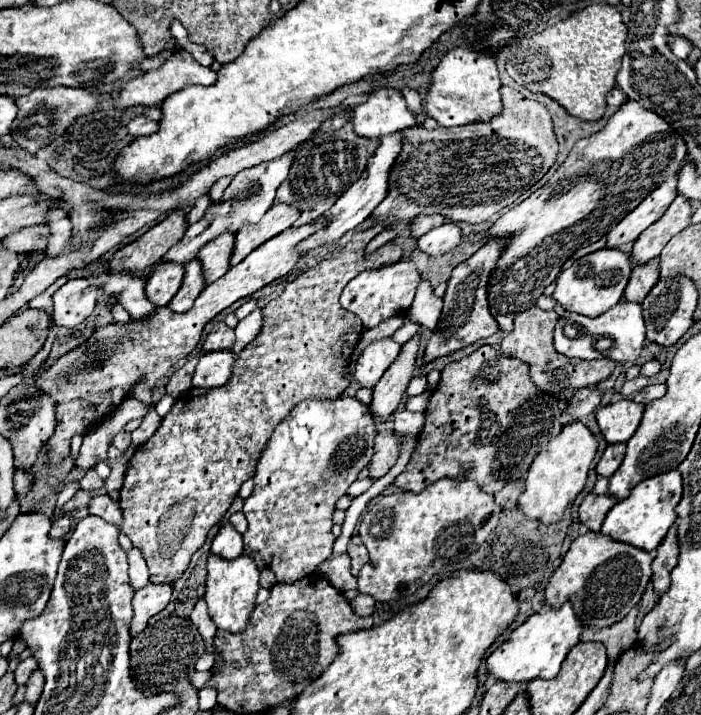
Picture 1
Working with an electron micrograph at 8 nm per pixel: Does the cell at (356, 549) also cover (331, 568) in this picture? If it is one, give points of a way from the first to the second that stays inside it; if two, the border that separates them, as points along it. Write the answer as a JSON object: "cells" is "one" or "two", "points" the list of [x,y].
{"cells":"two","points":[[346,551],[350,556],[351,574],[357,577]]}

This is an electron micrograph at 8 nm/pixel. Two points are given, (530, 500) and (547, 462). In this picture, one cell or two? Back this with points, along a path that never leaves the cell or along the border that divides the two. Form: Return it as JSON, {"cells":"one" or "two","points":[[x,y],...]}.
{"cells":"one","points":[[543,482]]}

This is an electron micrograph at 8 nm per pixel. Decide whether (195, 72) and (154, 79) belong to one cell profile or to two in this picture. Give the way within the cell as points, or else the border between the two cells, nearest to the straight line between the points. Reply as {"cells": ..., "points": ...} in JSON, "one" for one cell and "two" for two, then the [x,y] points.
{"cells":"one","points":[[174,64]]}

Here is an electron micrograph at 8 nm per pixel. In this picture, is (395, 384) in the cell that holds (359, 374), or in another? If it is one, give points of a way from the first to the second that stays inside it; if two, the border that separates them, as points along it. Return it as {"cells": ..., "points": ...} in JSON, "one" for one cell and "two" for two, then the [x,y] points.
{"cells":"two","points":[[373,389],[375,384],[379,382],[383,374],[389,369],[389,366],[399,357],[402,345]]}

